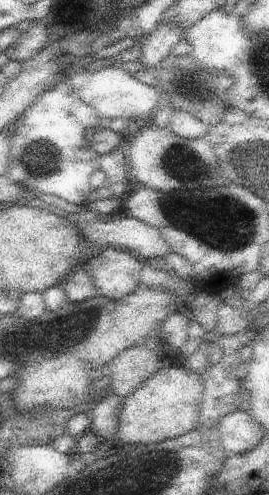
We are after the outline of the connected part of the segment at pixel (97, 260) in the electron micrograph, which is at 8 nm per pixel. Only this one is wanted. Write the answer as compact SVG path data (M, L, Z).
M106 247L87 257L87 269L97 293L111 300L123 300L139 284L143 260L126 249Z

